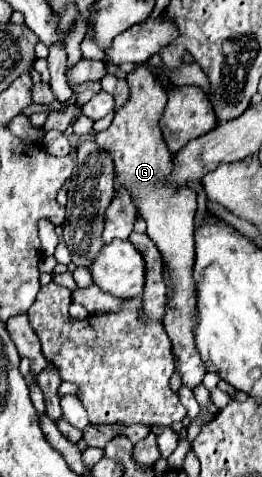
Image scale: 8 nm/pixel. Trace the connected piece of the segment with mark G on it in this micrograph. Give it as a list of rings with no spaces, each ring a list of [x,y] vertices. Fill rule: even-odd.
[[[138,64],[132,72],[128,72],[126,82],[130,86],[130,96],[116,110],[110,128],[96,132],[96,144],[100,146],[100,150],[108,152],[110,158],[114,160],[114,168],[116,168],[120,184],[130,188],[134,204],[148,224],[148,236],[156,242],[156,246],[160,248],[164,256],[164,274],[166,274],[166,280],[172,282],[174,286],[174,296],[170,296],[174,310],[166,310],[164,328],[172,342],[172,350],[176,354],[182,382],[190,388],[196,388],[206,374],[206,368],[202,366],[204,362],[200,360],[200,354],[194,344],[194,334],[192,334],[192,326],[196,324],[196,312],[194,312],[196,296],[192,294],[194,292],[192,264],[194,264],[196,192],[186,188],[182,188],[182,192],[172,192],[166,182],[172,170],[172,158],[160,132],[164,104],[168,102],[168,94],[164,86],[154,78],[154,74],[150,72],[146,64]],[[186,356],[190,358],[188,364],[184,360]]]

